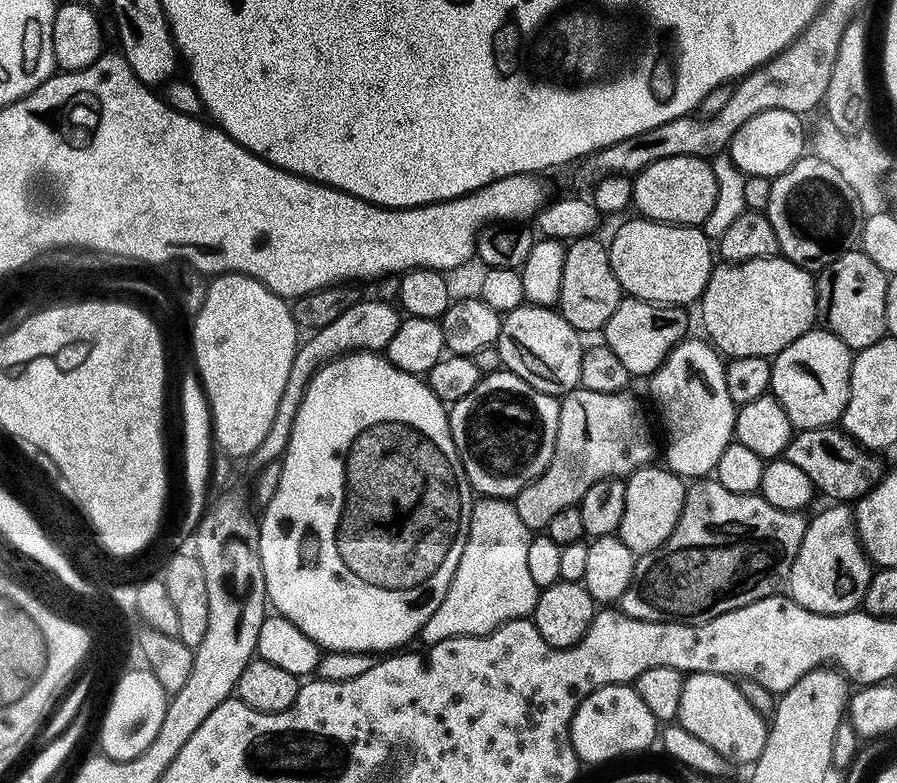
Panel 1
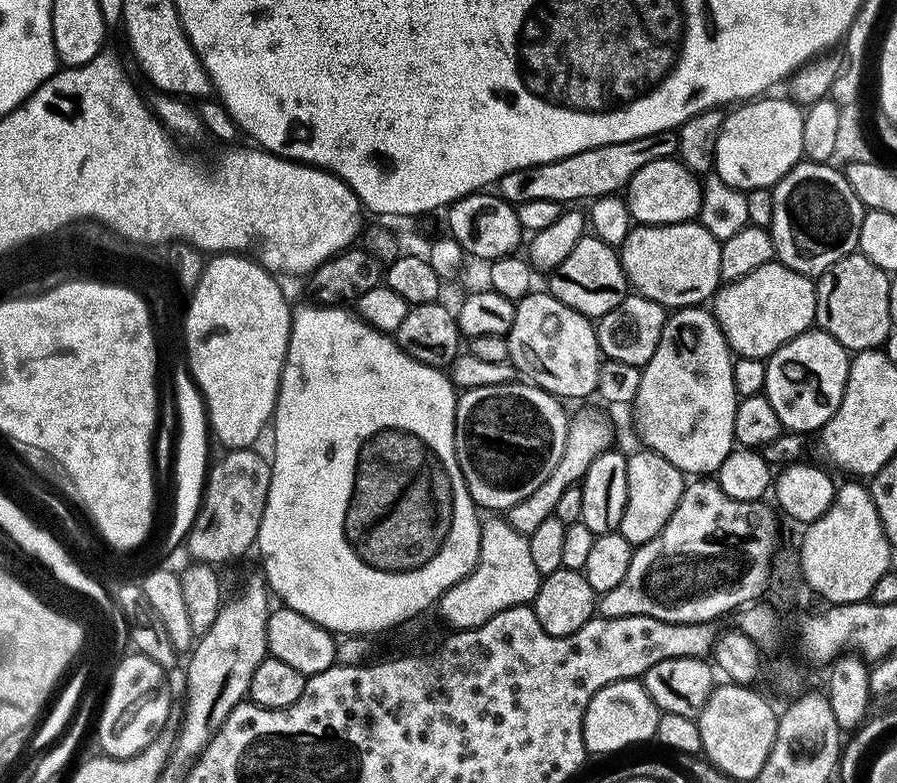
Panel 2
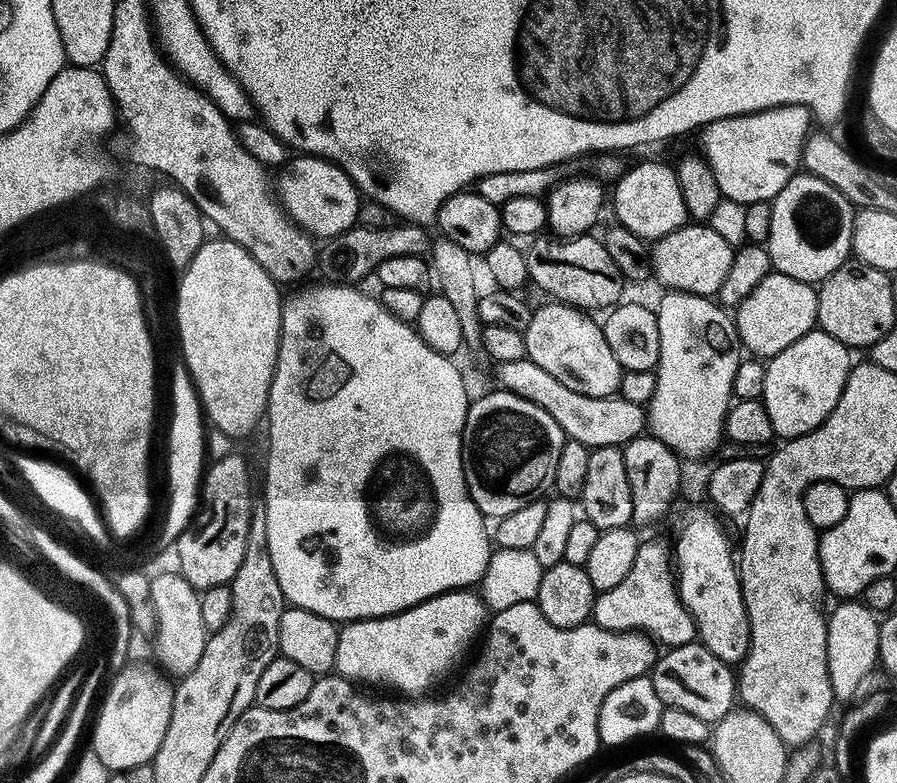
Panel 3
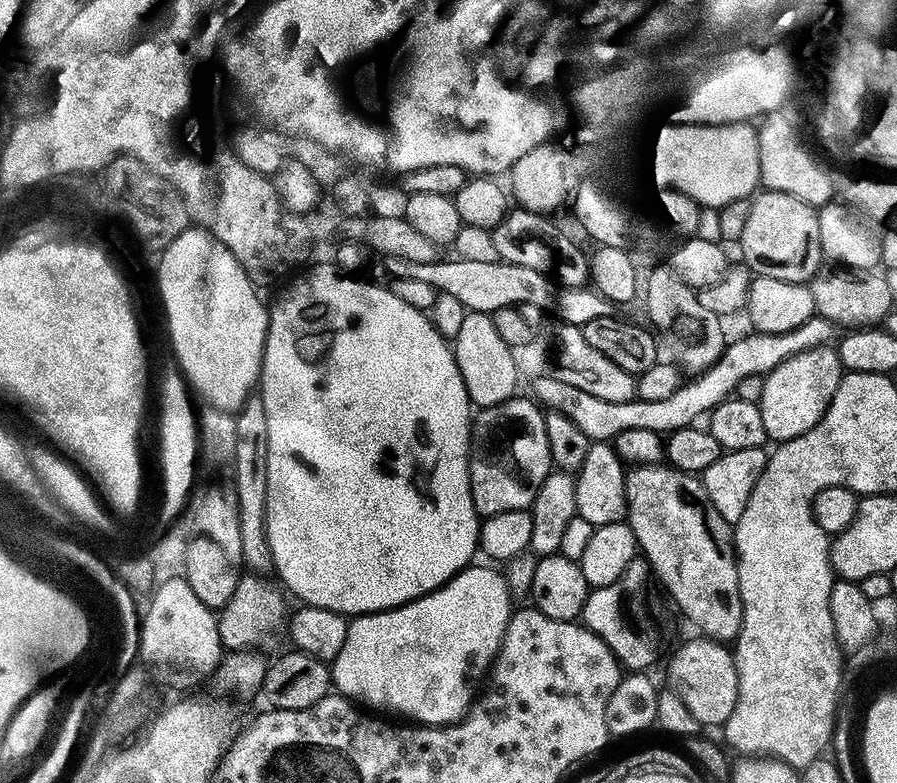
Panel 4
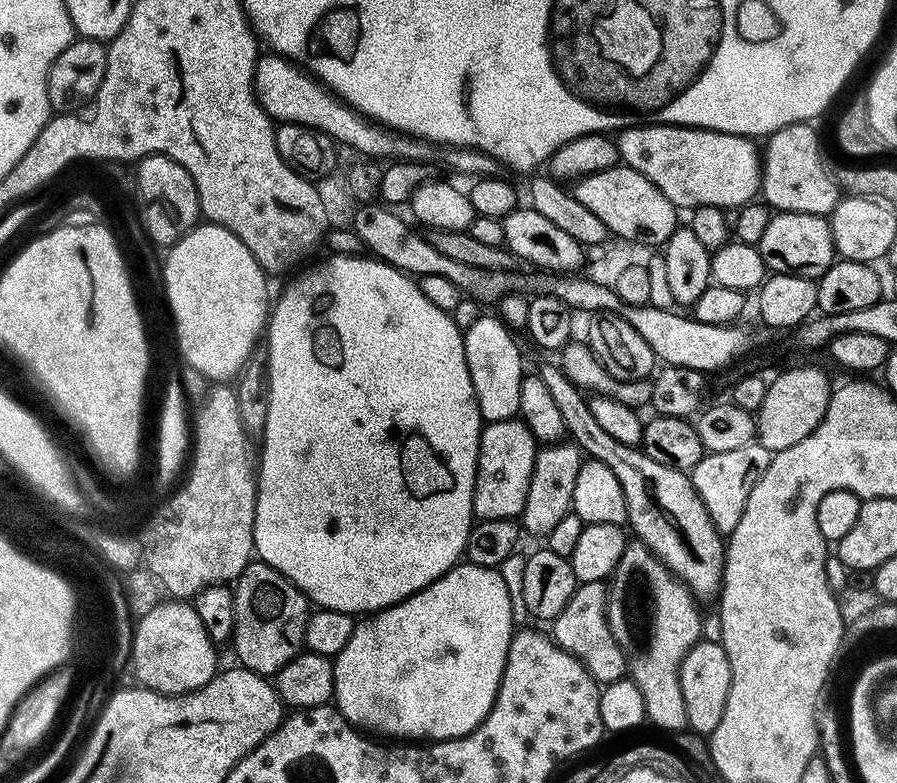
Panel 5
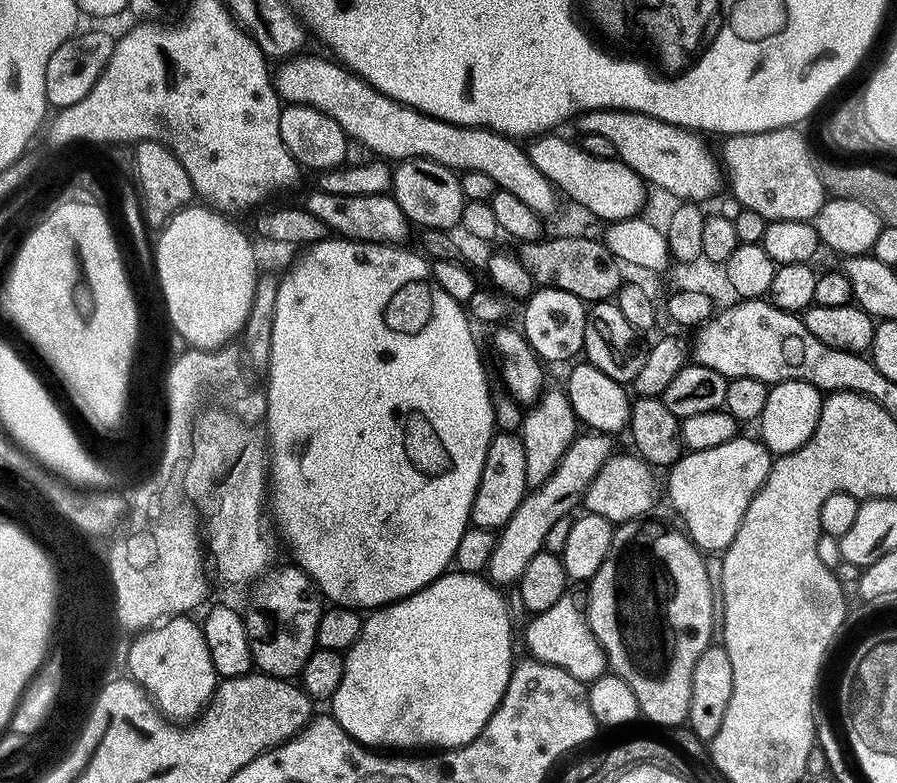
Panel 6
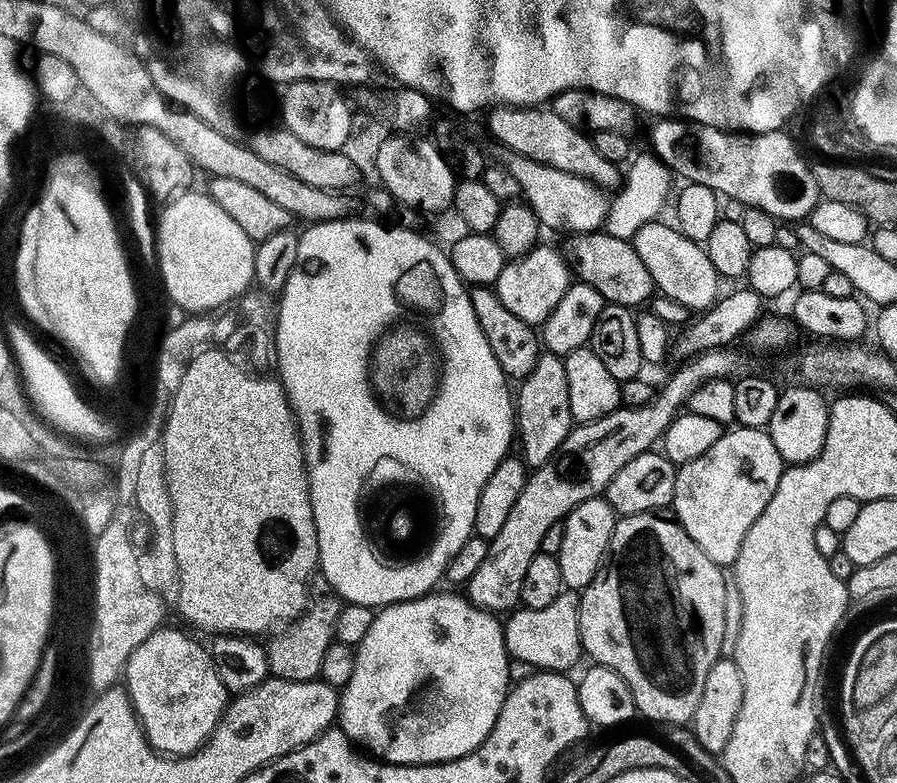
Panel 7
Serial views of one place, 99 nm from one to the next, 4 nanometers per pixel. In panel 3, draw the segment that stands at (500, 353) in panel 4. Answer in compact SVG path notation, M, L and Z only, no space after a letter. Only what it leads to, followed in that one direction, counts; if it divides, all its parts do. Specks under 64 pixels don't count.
M443 234L437 235L430 244L430 264L436 282L440 284L439 291L453 303L454 310L457 311L458 319L461 321L463 342L449 357L454 370L458 371L458 376L462 379L463 393L467 401L477 400L485 396L488 391L486 378L480 372L480 366L477 358L483 355L481 330L483 320L480 318L477 310L480 288L474 282L472 273L473 259L471 255L462 250L457 243L450 241Z

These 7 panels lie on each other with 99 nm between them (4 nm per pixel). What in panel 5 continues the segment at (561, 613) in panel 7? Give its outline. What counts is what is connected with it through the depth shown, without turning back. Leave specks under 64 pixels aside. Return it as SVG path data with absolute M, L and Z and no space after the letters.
M605 581L580 584L566 602L566 610L551 621L550 635L557 646L582 662L582 666L603 686L625 679L628 657L618 646L608 625L608 584Z

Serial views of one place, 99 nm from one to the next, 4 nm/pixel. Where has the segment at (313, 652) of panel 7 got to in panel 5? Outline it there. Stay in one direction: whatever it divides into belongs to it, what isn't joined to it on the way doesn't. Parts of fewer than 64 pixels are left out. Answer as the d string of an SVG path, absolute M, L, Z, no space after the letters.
M256 558L245 566L239 577L234 581L234 630L230 641L230 648L236 651L236 656L243 667L251 672L257 672L265 678L275 677L276 673L286 666L304 648L304 635L310 615L310 601L304 591L297 584L291 584L278 570L274 570L263 560Z

